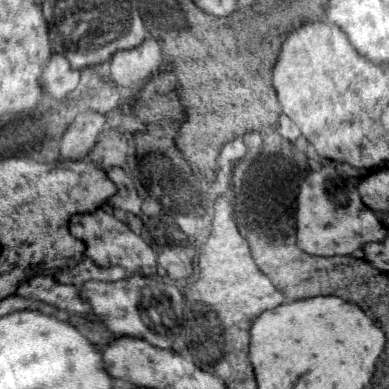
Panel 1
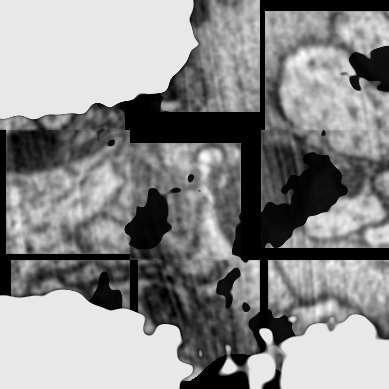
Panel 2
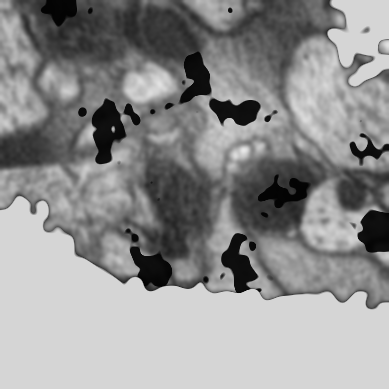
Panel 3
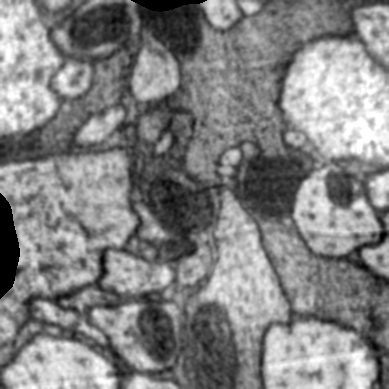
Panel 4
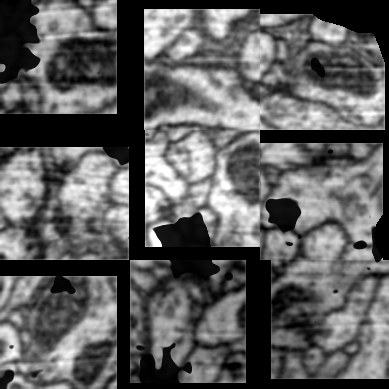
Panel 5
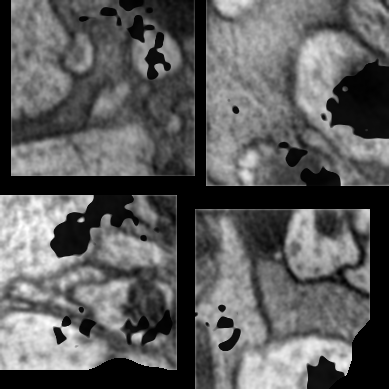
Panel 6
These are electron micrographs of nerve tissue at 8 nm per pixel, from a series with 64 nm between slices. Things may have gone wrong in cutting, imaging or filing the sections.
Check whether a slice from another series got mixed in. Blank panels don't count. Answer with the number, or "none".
5

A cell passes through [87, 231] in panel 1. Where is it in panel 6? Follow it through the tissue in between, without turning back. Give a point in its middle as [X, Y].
[121, 251]

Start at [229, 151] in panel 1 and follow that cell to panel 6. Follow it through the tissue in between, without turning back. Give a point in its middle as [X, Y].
[250, 159]

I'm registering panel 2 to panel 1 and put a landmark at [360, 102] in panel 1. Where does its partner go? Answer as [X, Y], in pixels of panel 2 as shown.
[379, 125]

